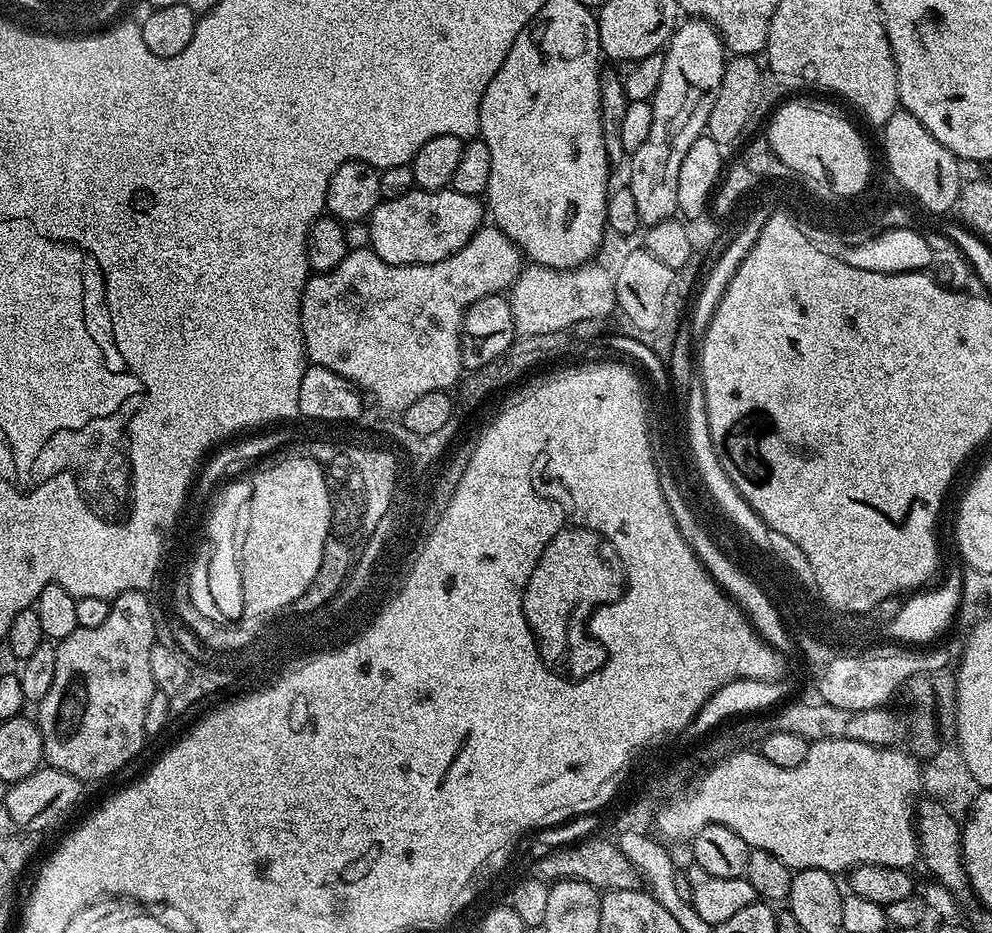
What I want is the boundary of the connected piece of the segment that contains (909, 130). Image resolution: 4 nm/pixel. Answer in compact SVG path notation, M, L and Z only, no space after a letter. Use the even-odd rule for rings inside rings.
M897 110L890 114L890 118L882 125L884 132L884 150L882 160L892 160L893 171L896 176L907 184L908 188L915 192L920 199L917 205L928 212L948 212L957 207L960 199L962 179L960 180L961 161L914 114L903 110Z

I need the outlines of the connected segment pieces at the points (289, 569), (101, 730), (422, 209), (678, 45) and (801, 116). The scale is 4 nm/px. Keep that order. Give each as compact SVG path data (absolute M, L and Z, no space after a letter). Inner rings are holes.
M310 457L280 458L277 464L272 464L269 468L261 470L257 476L251 477L252 497L246 509L246 527L242 532L242 543L239 545L240 573L242 574L242 598L244 599L244 614L250 619L260 620L264 616L275 617L280 604L288 604L292 601L292 596L300 593L300 588L310 586L314 582L314 574L318 574L318 566L322 562L322 550L325 542L330 538L332 527L332 496L328 492L328 483L324 477L323 467Z
M144 590L123 592L111 601L108 617L102 626L78 627L74 634L56 644L58 663L54 670L54 683L46 698L40 700L34 719L42 734L45 761L81 782L104 780L114 775L144 748L146 710L150 698L156 693L154 678L150 674L150 650L158 642L156 616L152 613L148 595Z
M451 187L441 192L413 190L402 198L381 199L367 221L370 247L387 264L433 264L465 248L485 220L485 205L477 197L458 194Z
M690 18L673 32L663 53L662 77L650 103L654 110L649 137L631 153L626 186L634 197L643 227L671 219L678 210L678 177L690 146L705 133L718 87L722 82L726 49L707 20Z
M784 102L775 109L771 117L772 125L768 128L766 139L778 154L782 163L796 164L799 172L804 172L806 178L814 178L817 182L823 182L832 188L834 194L851 194L864 184L864 176L874 176L874 166L868 157L868 148L860 137L860 132L848 120L835 116L832 112L823 112L820 108L811 108L808 104L788 104Z

